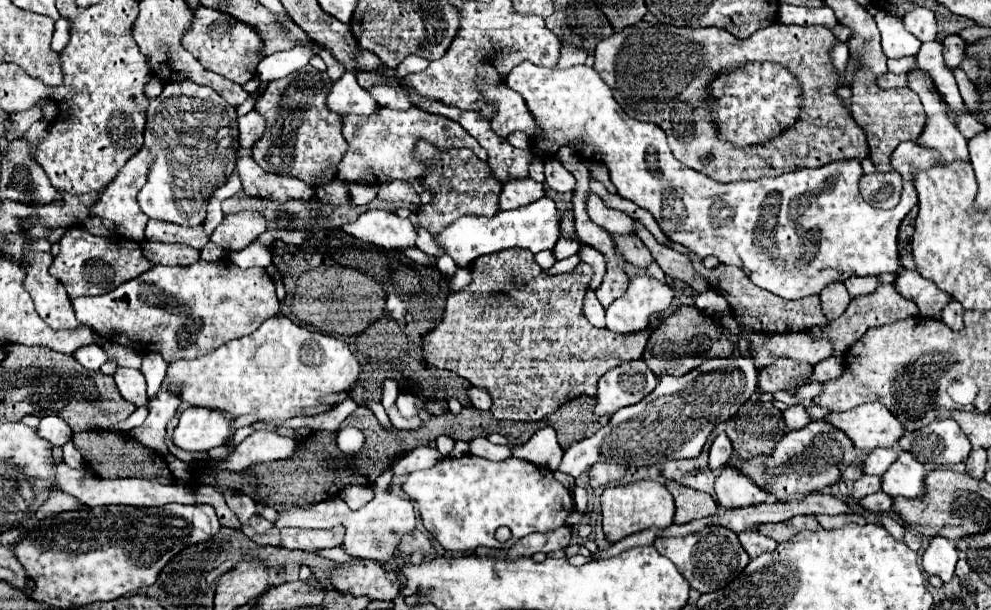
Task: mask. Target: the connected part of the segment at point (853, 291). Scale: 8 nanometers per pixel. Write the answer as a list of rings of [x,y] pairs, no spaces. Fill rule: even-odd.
[[[849,277],[845,281],[845,287],[849,291],[851,297],[859,297],[859,295],[867,295],[871,291],[875,291],[875,287],[879,285],[877,277]]]

